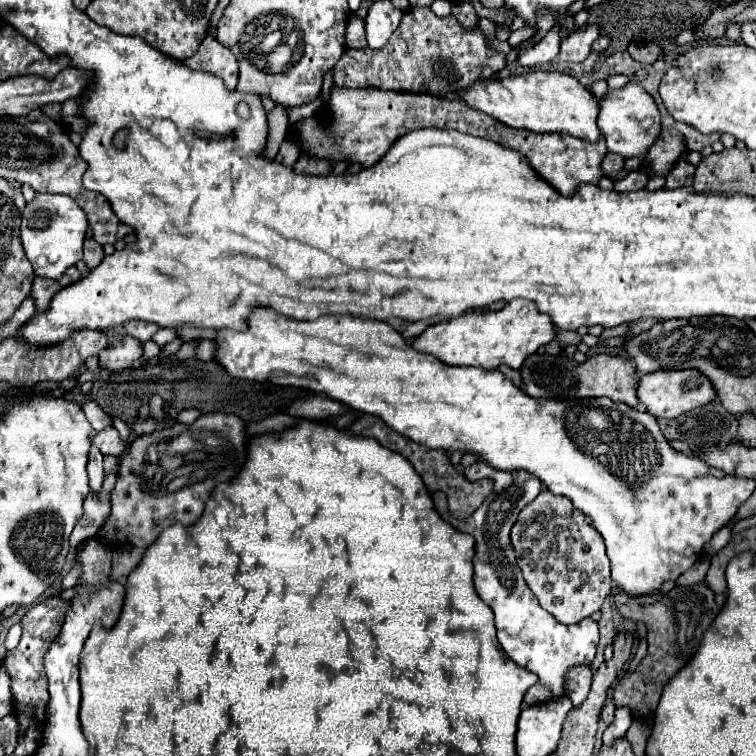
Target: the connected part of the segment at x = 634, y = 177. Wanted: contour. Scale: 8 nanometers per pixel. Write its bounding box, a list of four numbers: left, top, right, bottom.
[614,172,648,192]

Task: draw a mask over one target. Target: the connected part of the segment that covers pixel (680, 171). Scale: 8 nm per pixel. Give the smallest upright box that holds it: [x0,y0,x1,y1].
[666,158,694,188]

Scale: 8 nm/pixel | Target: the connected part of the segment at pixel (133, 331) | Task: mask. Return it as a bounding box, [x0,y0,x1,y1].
[124,320,158,342]

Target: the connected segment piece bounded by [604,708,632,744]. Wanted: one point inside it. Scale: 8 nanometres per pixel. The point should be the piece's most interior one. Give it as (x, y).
(623, 719)

